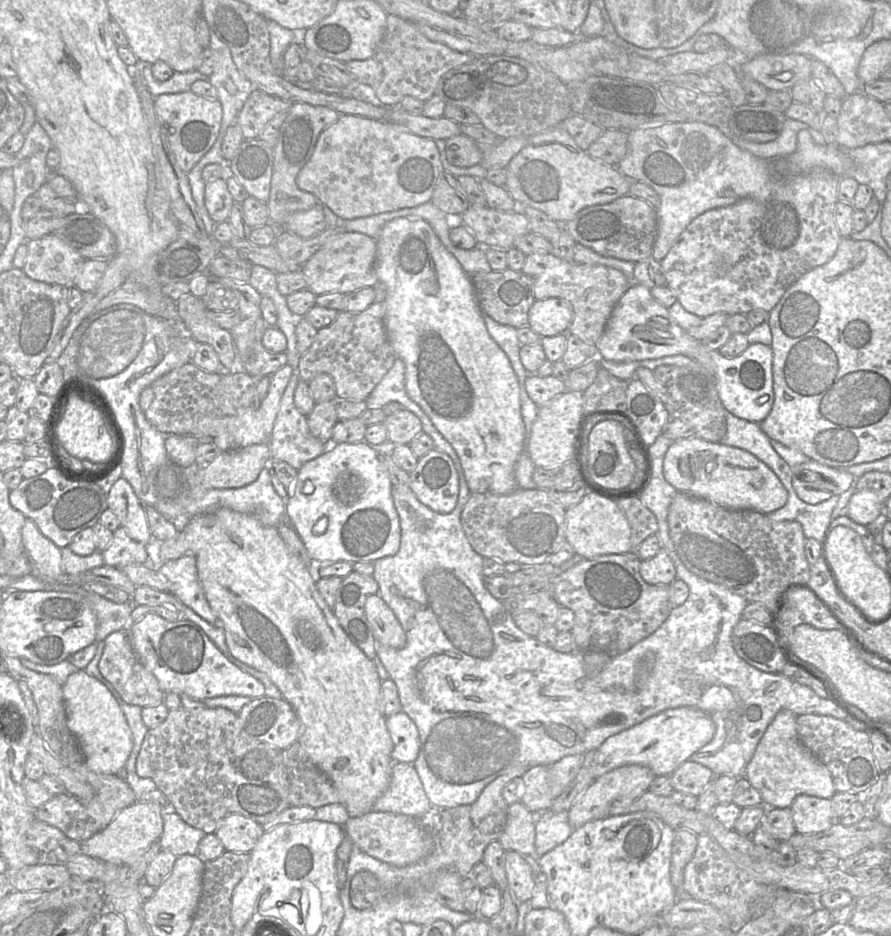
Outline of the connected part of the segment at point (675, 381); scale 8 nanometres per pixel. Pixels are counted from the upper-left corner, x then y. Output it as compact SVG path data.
M695 363L691 366L662 365L653 370L655 377L667 388L669 404L665 404L671 418L690 424L696 435L710 442L720 442L726 434L725 411L718 392L715 375L706 367Z

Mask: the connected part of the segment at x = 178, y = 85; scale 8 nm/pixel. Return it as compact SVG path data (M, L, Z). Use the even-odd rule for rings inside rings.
M143 63L142 76L150 93L157 97L162 94L175 94L187 92L191 85L198 80L206 80L207 77L198 70L188 72L174 72L166 81L157 80L151 70L151 65Z

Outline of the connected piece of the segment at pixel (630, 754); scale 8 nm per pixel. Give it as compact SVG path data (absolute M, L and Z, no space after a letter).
M693 707L667 709L641 723L608 737L590 766L591 783L600 776L625 765L643 765L655 776L670 776L692 754L714 737L716 726L710 716Z

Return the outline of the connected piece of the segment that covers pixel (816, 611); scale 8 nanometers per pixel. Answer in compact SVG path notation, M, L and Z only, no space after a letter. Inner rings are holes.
M789 585L778 627L787 642L794 628L807 624L820 630L842 630L824 603L806 585Z

